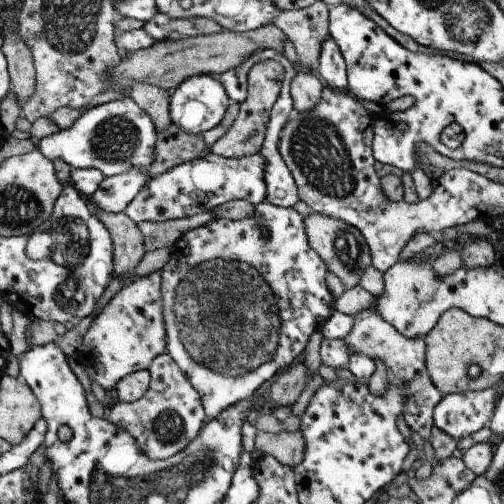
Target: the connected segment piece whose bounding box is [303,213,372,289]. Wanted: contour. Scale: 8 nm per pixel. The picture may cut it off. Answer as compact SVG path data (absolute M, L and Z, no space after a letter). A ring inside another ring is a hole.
M316 213L308 214L303 218L306 236L310 247L320 256L329 272L335 274L345 289L352 289L359 285L362 274L372 264L372 256L360 230L341 219L334 219Z

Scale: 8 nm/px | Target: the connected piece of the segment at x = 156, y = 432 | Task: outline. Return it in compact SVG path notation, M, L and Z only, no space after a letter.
M168 353L156 356L146 369L151 375L148 391L135 402L119 401L114 404L112 408L107 409L106 419L120 430L134 436L138 448L148 458L163 460L186 448L198 436L207 417L199 393Z

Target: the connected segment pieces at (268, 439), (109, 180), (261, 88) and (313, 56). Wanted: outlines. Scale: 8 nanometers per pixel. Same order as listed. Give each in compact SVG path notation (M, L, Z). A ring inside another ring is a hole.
M257 431L255 449L265 456L276 458L282 466L296 467L304 459L304 436L302 432L268 432Z
M130 168L124 174L105 177L94 195L89 198L98 208L110 213L123 212L142 190L149 175L138 168Z
M262 60L254 64L247 77L247 96L240 105L238 115L232 127L213 146L212 153L225 158L241 158L259 154L266 138L266 128L271 111L278 100L284 80L284 66L276 60Z
M317 1L300 10L280 11L274 18L274 25L295 45L302 67L316 67L322 42L329 35L329 12L324 2Z

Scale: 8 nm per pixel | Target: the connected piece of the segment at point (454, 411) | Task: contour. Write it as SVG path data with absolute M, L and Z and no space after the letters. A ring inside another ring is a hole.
M498 385L466 393L443 396L433 411L433 424L455 440L460 440L484 428L498 399Z

